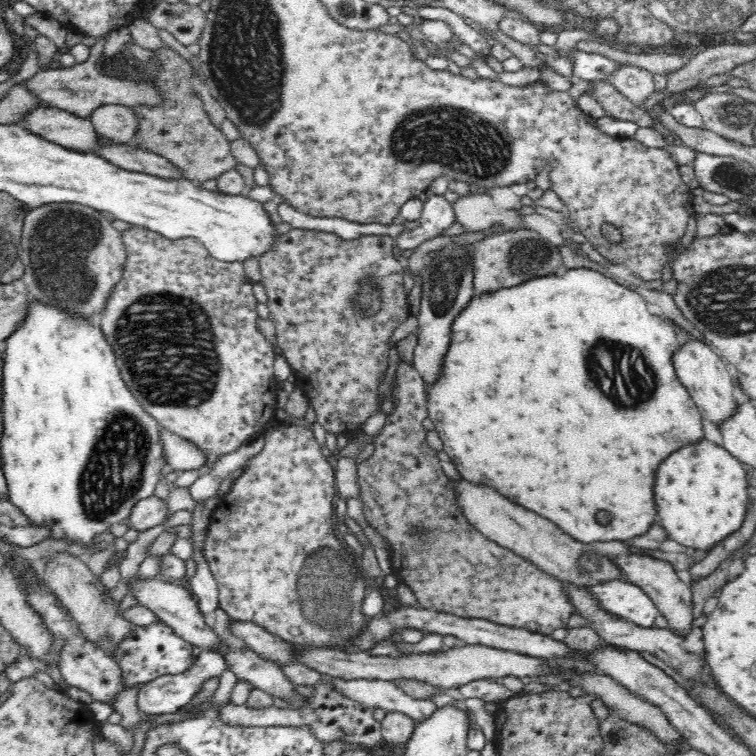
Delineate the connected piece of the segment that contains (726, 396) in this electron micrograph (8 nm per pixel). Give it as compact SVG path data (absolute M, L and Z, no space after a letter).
M696 339L681 344L679 351L674 355L674 366L679 381L688 389L704 419L719 428L735 415L738 404L732 395L732 376L726 369L726 363L706 343Z

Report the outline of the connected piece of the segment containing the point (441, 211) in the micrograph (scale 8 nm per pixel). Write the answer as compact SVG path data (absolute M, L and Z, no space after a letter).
M432 195L423 204L423 211L419 217L418 226L397 236L398 246L408 254L424 242L443 235L457 218L453 206L444 196Z

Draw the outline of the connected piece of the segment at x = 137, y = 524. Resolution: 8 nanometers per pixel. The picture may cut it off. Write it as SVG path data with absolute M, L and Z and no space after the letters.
M164 492L154 494L150 498L136 504L130 520L127 521L131 528L145 531L168 520L169 507Z

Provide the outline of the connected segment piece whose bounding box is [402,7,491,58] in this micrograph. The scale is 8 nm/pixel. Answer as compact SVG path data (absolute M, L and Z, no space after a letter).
M421 7L420 9L402 8L404 14L411 15L412 17L421 16L423 20L442 20L442 22L446 22L452 29L454 36L463 44L473 49L476 54L480 54L484 58L491 54L491 48L482 34L477 29L474 29L469 21L451 10L442 7Z

